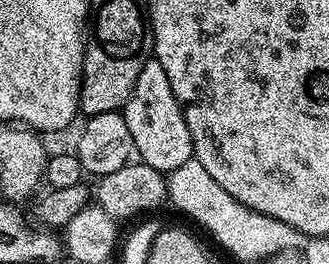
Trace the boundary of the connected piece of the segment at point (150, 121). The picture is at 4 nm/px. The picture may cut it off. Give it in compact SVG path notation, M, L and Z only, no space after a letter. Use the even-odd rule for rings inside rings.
M152 59L145 63L145 67L141 67L133 95L129 95L121 112L129 125L134 152L142 164L153 167L161 174L170 175L177 167L181 167L181 163L192 160L193 143L185 123L183 107L173 95L173 87L169 87L169 75L165 75L165 67L161 67L159 61Z

